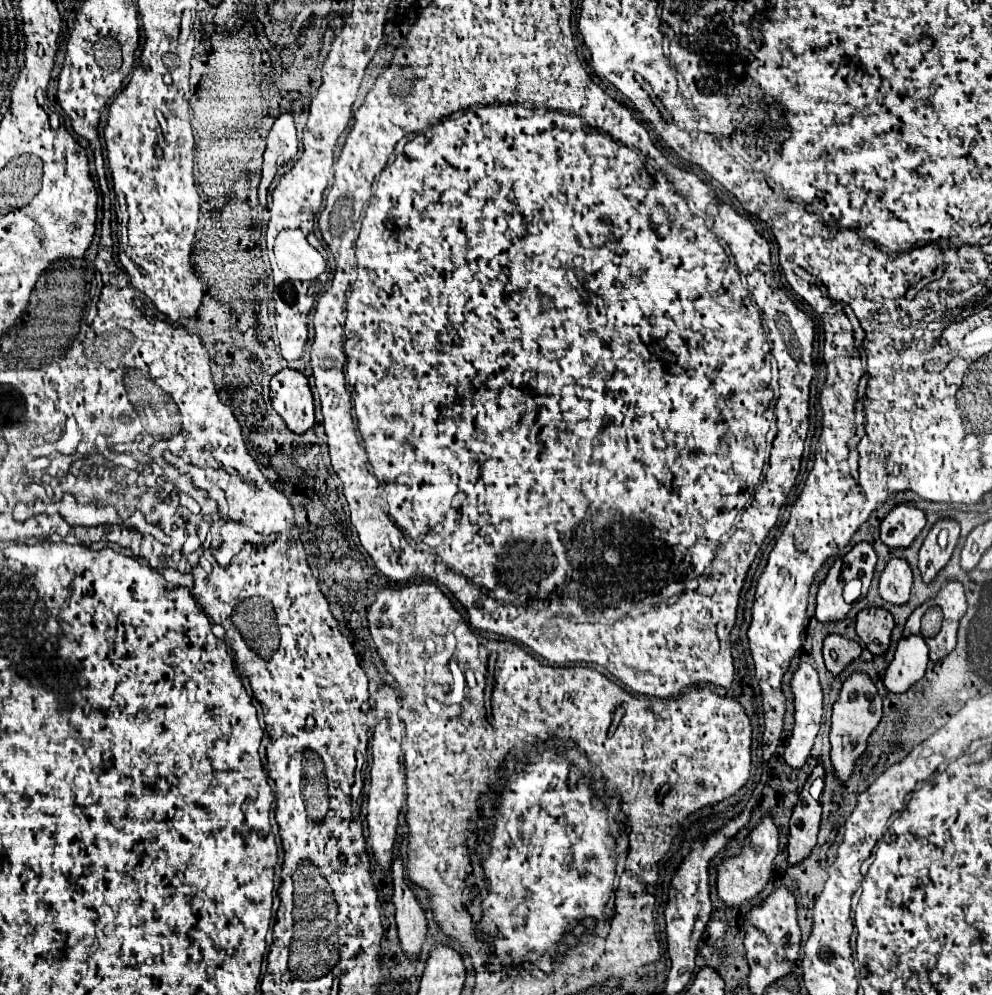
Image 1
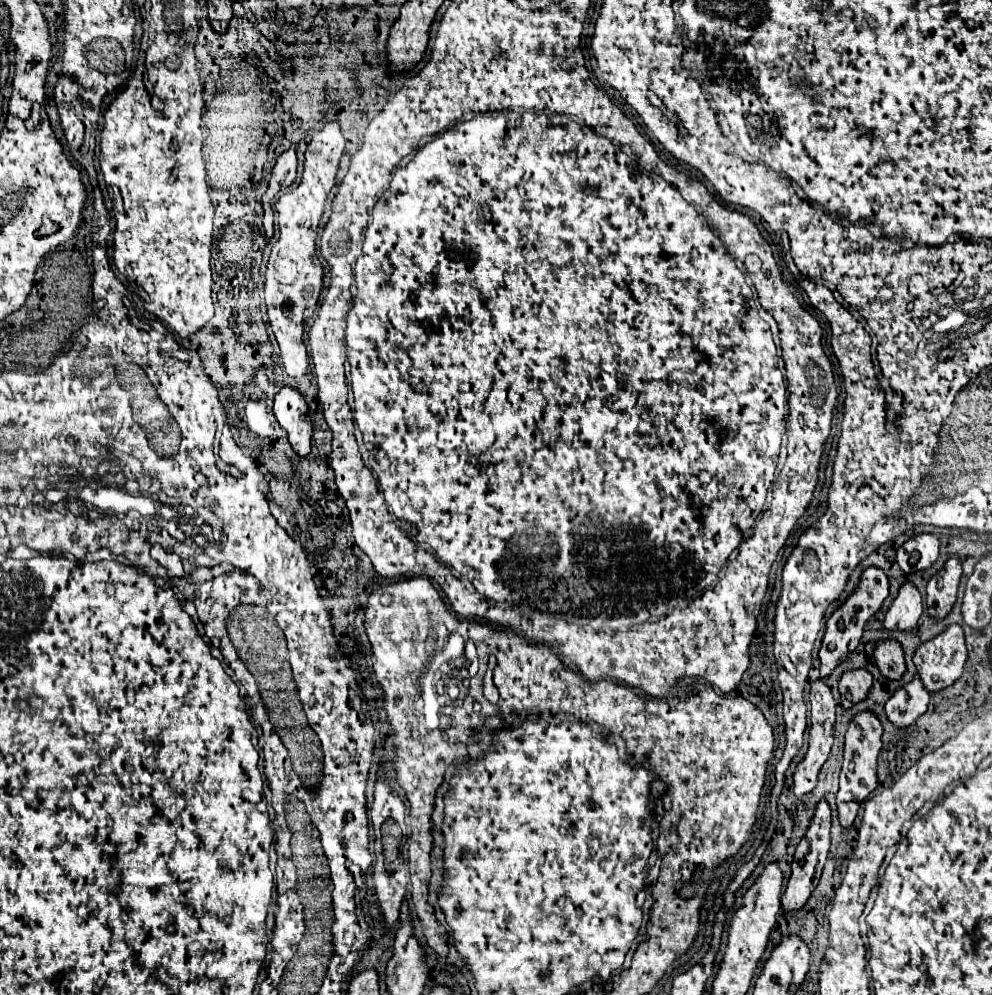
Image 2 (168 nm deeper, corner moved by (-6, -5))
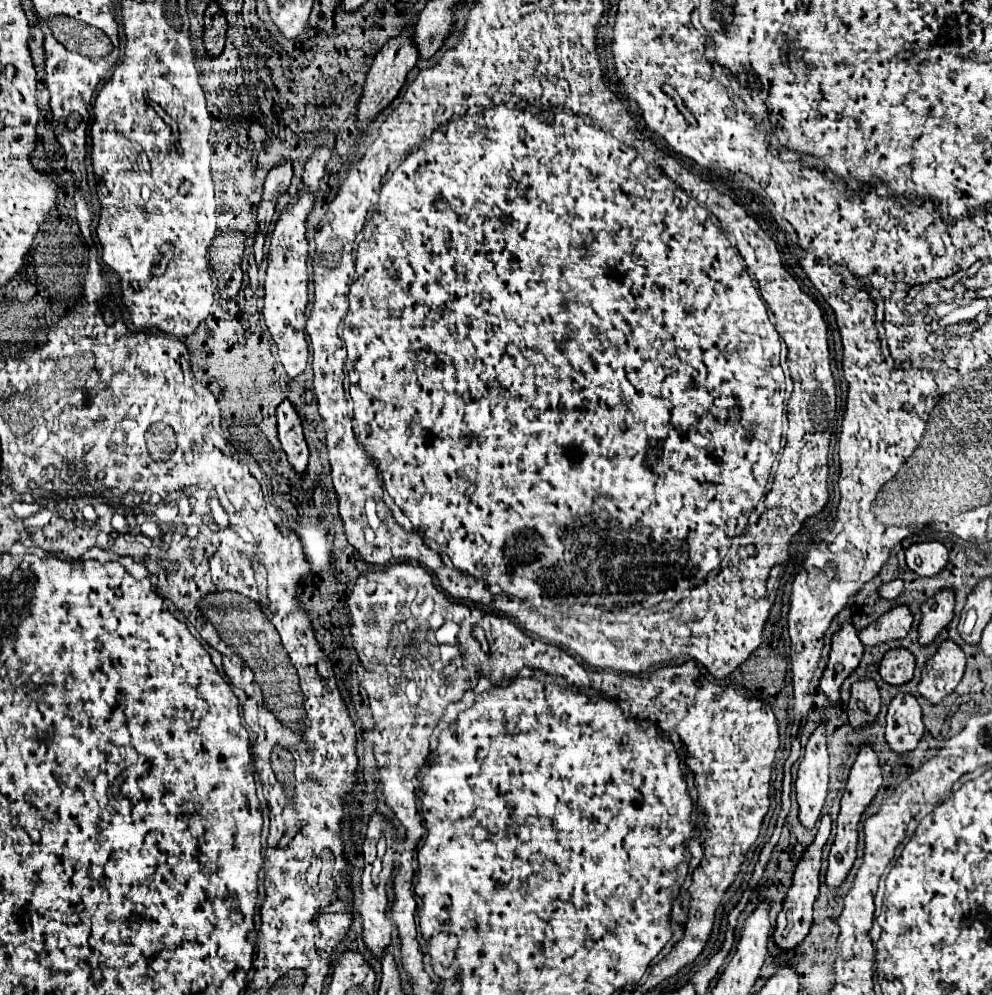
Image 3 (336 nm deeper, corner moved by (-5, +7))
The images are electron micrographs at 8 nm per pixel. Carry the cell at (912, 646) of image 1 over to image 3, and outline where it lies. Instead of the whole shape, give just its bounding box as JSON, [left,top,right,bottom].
[886,695,922,755]

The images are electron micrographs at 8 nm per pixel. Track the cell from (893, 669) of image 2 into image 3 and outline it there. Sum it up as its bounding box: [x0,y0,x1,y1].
[880,649,914,685]

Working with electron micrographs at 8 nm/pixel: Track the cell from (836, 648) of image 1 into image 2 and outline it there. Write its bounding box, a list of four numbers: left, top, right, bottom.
[839,669,873,709]

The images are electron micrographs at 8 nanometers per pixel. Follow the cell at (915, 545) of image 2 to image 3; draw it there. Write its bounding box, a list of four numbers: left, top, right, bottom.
[906,541,948,577]

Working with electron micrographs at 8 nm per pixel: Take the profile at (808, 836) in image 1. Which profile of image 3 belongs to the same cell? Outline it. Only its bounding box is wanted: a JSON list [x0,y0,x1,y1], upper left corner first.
[774,815,830,951]

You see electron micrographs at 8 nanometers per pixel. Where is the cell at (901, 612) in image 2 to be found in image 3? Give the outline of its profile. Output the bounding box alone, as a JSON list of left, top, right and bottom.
[858,605,912,647]

